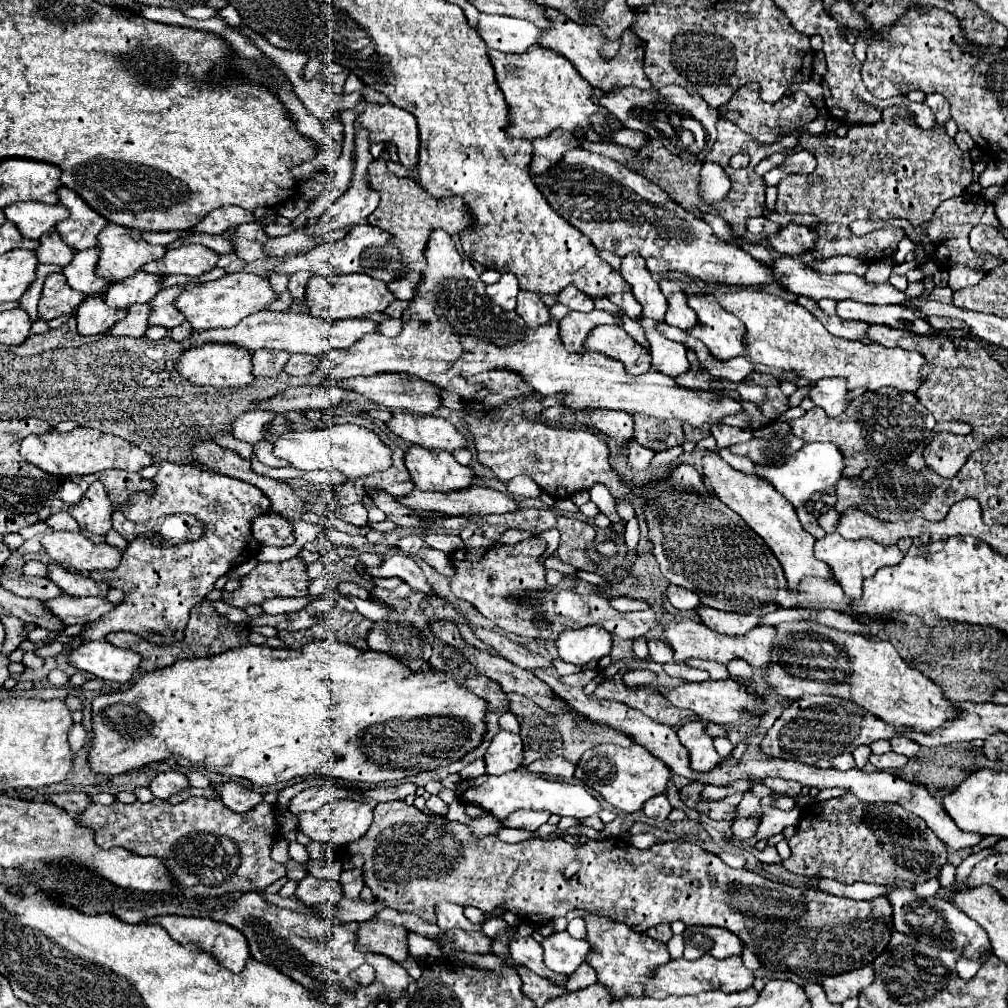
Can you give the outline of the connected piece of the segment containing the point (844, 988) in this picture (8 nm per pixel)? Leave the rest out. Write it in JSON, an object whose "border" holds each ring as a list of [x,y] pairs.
{"border":[[[863,966],[859,970],[851,970],[851,972],[845,972],[845,974],[839,974],[839,976],[825,976],[825,978],[819,978],[817,984],[823,986],[829,1002],[843,1002],[847,998],[853,998],[853,996],[859,996],[859,992],[873,984],[873,968],[871,966]]]}

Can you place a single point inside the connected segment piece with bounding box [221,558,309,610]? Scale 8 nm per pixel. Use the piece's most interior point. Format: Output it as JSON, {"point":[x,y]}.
{"point":[267,580]}

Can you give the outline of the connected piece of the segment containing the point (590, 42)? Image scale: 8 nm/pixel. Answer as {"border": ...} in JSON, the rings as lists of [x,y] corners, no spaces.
{"border":[[[545,8],[545,18],[553,22],[553,26],[541,30],[539,44],[545,48],[553,48],[559,54],[563,54],[567,60],[575,64],[575,68],[581,72],[581,76],[593,86],[593,88],[613,88],[613,86],[635,86],[641,90],[649,90],[651,82],[643,72],[643,42],[633,34],[633,30],[625,30],[621,36],[621,48],[613,60],[603,60],[599,54],[601,42],[605,36],[597,26],[581,26],[575,22],[569,22],[561,12],[553,8]]]}

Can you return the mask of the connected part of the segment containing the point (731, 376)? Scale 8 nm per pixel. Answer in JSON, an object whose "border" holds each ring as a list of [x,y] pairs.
{"border":[[[665,322],[657,324],[657,328],[665,338],[671,338],[673,342],[685,346],[687,350],[693,350],[697,354],[697,360],[701,362],[701,366],[705,366],[705,370],[713,378],[723,378],[723,380],[729,380],[729,382],[741,382],[747,374],[753,372],[753,364],[749,360],[745,360],[743,356],[737,356],[733,360],[717,360],[715,356],[709,354],[705,344],[701,344],[697,338],[693,338],[689,334],[683,334],[683,330],[671,328]]]}

